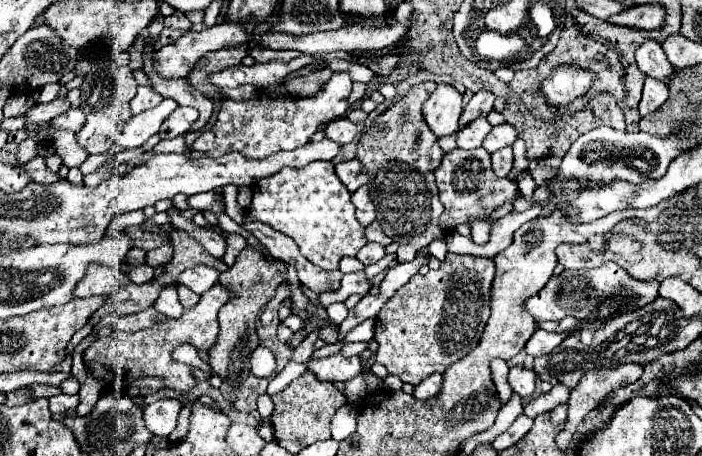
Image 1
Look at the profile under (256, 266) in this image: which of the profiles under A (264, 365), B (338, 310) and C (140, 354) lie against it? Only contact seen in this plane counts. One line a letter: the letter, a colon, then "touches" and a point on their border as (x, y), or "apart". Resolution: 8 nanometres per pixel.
A: touches (249, 358)
B: apart
C: touches (218, 314)

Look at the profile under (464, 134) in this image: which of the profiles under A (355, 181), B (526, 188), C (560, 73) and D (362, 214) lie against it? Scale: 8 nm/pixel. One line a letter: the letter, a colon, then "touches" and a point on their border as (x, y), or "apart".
A: apart
B: apart
C: apart
D: apart

